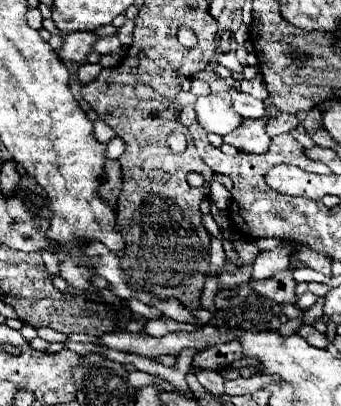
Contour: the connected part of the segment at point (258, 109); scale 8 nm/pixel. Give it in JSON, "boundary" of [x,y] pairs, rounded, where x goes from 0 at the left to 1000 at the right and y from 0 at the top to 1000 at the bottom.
{"boundary":[[[672,217],[672,241],[695,281],[713,291],[765,291],[777,281],[777,256],[718,227],[701,227],[695,217]]]}

